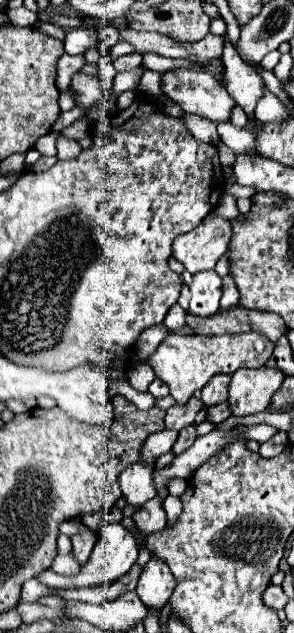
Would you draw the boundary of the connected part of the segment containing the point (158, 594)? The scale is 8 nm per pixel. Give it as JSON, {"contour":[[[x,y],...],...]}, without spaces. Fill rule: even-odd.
{"contour":[[[152,554],[150,562],[144,566],[138,586],[136,586],[136,594],[140,596],[140,600],[148,608],[164,608],[174,586],[176,586],[176,582],[174,582],[174,576],[172,576],[170,568],[166,566],[166,562],[162,558],[158,558],[156,554]]]}

